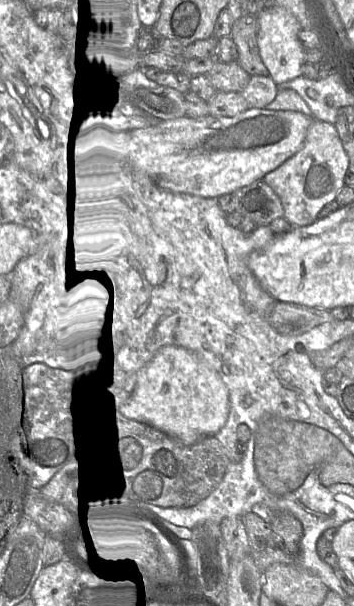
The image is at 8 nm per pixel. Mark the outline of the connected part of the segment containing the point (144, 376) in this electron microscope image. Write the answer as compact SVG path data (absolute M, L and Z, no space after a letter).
M167 345L138 372L135 390L118 414L146 423L168 436L190 445L203 437L214 436L227 422L230 399L221 376L195 353Z

